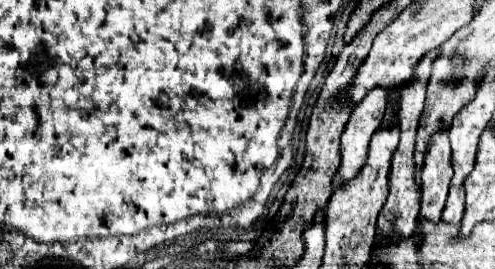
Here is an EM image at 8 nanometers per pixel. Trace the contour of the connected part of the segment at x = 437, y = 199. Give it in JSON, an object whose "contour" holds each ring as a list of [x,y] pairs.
{"contour":[[[448,128],[432,136],[422,164],[422,208],[420,218],[440,220],[452,178],[452,148],[448,144]]]}

